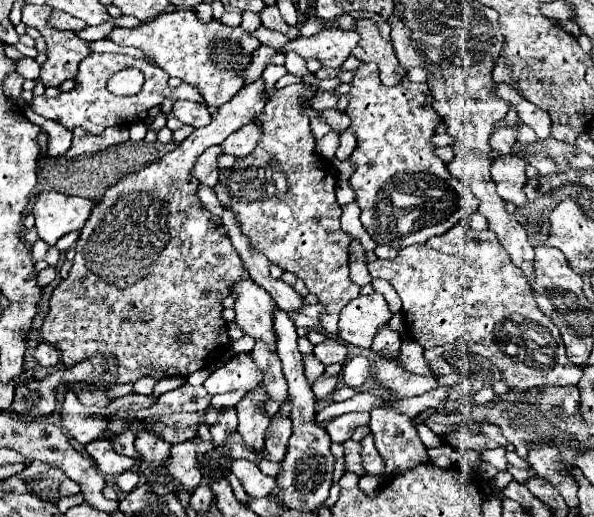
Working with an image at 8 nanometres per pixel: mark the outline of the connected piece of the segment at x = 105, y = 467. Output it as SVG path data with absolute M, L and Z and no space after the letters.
M106 439L104 441L92 441L86 445L86 451L94 457L94 461L98 463L98 469L106 475L120 475L128 469L132 469L136 465L136 459L120 455L114 451L114 441Z

